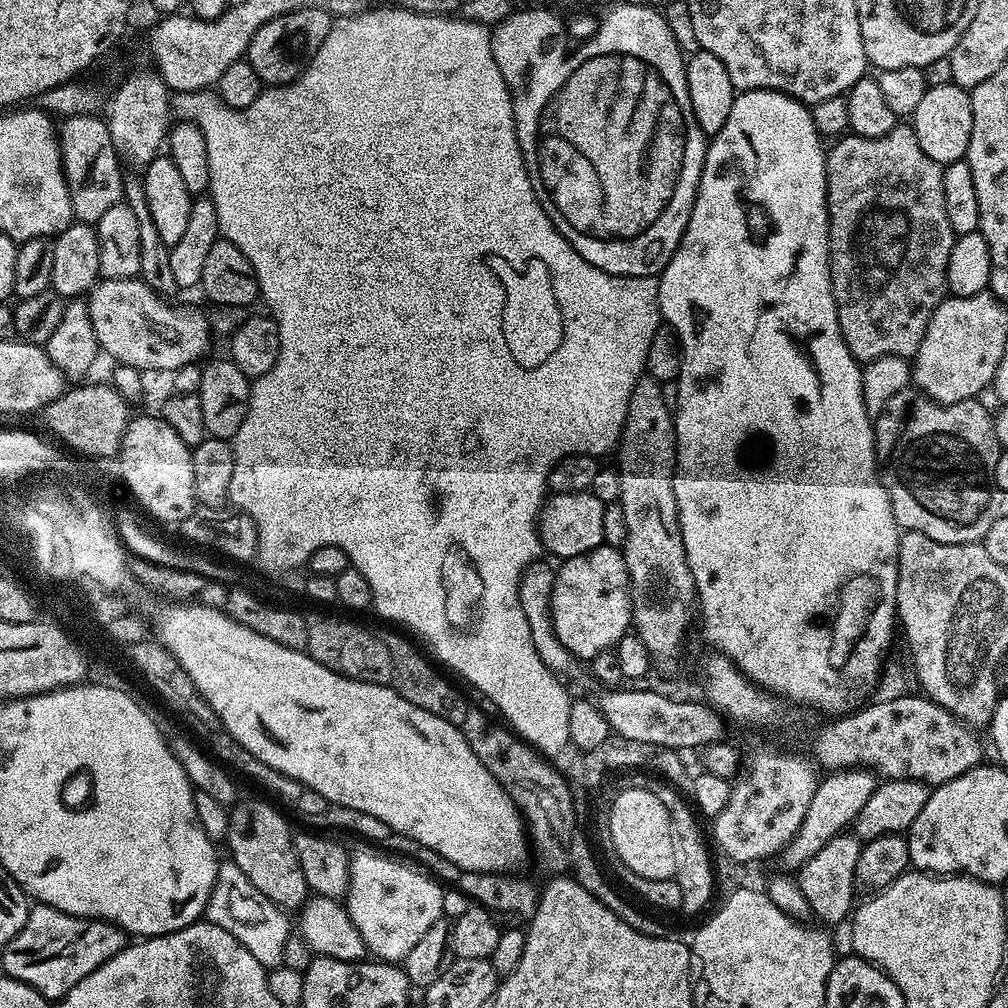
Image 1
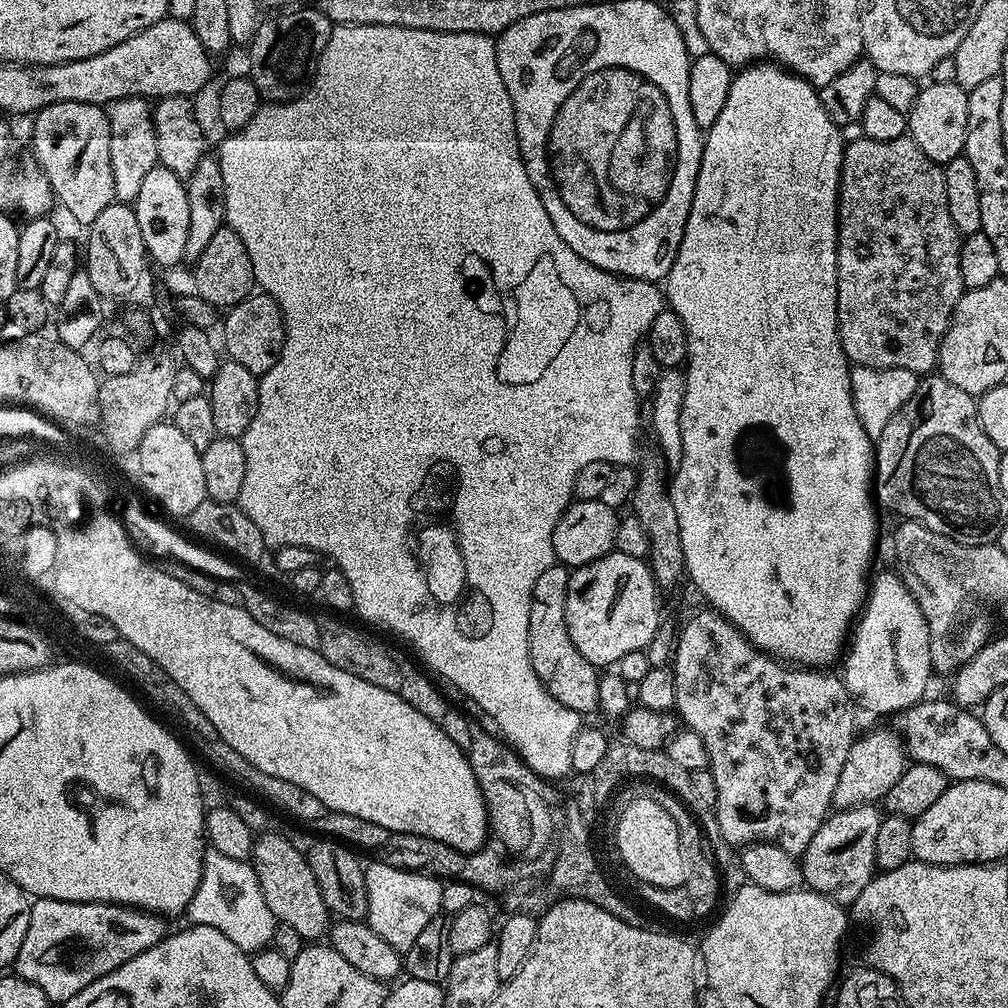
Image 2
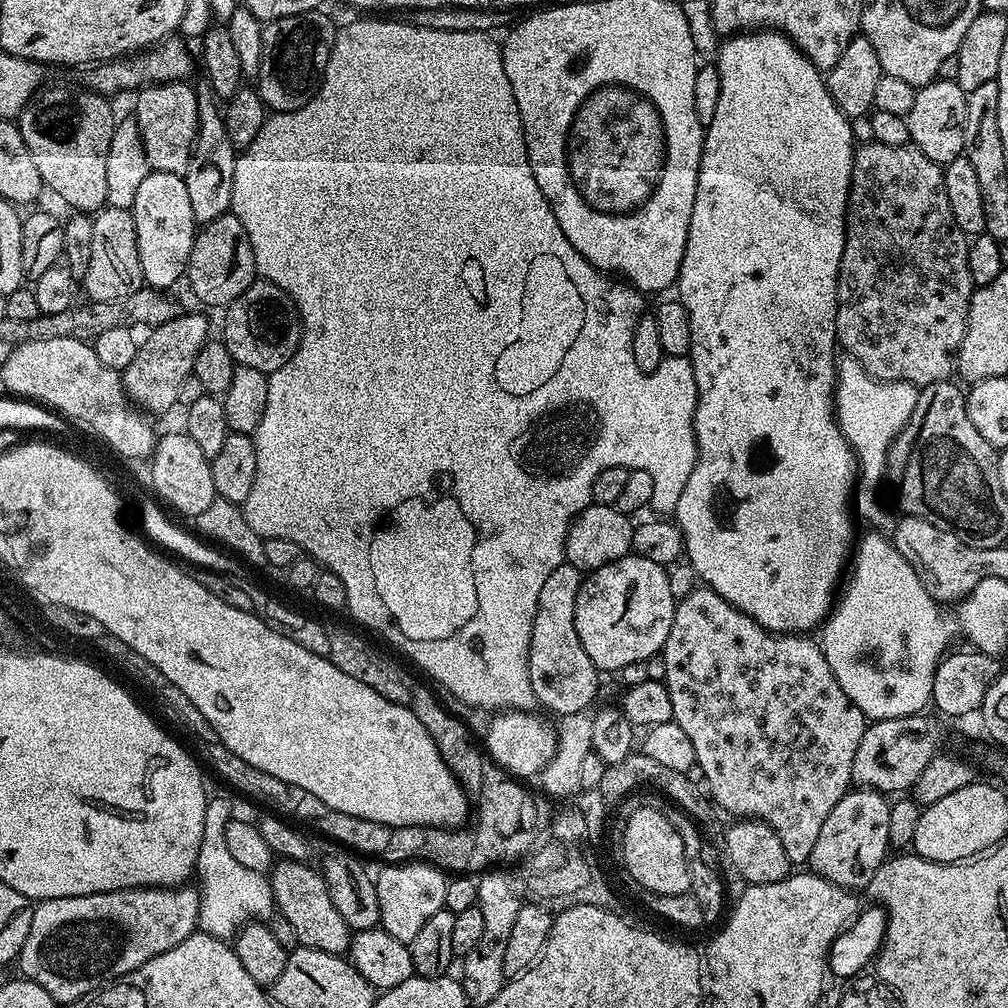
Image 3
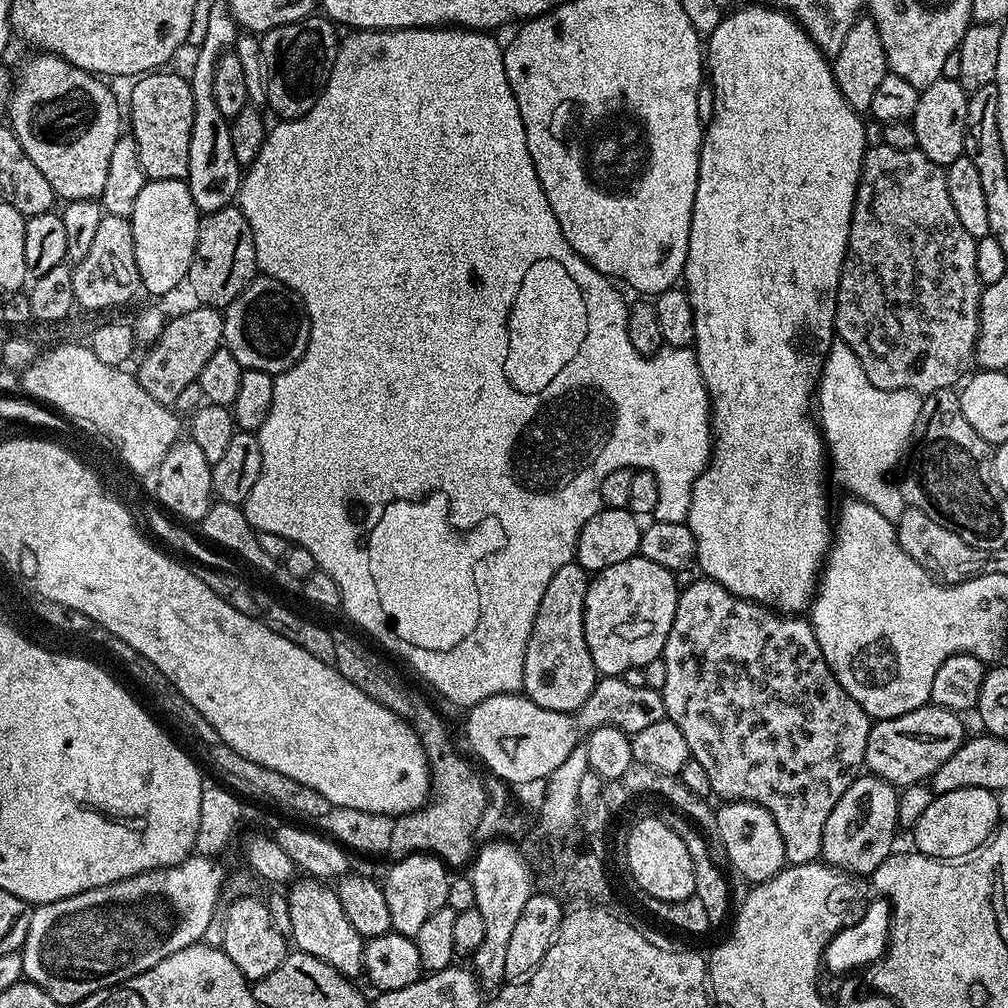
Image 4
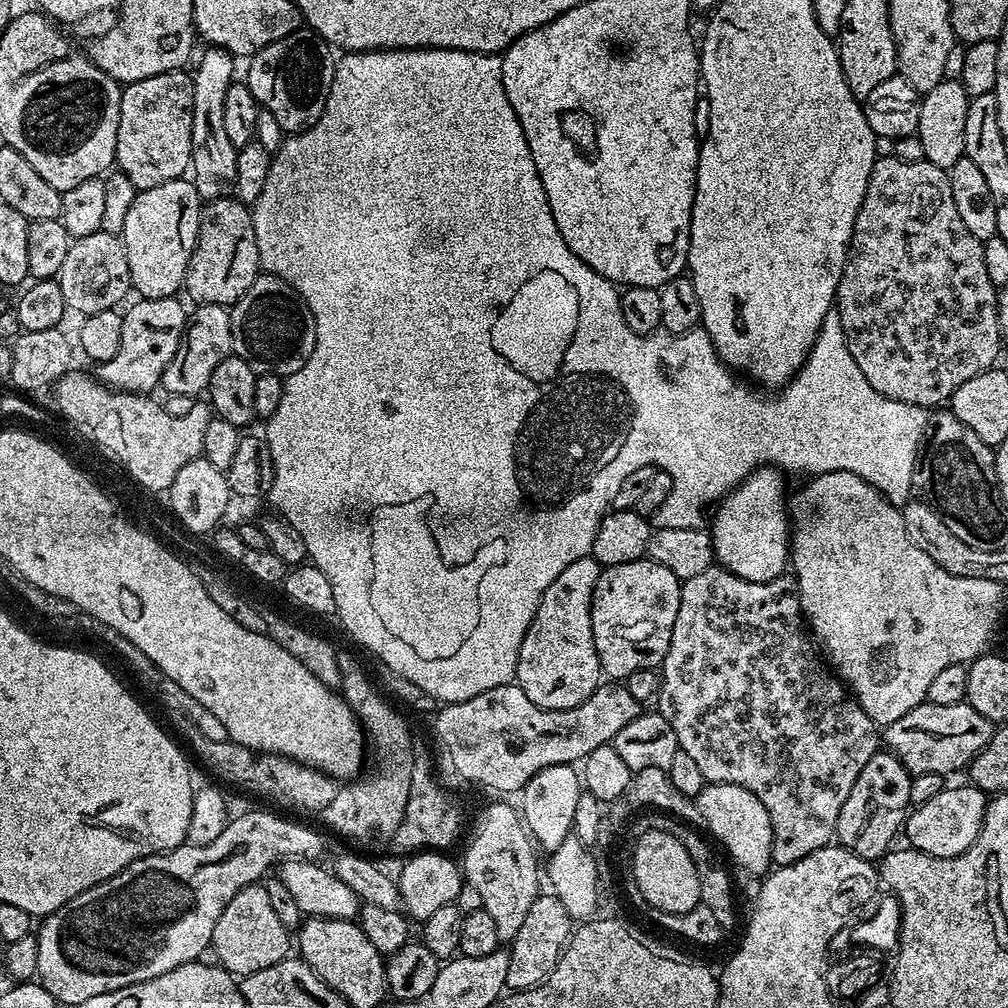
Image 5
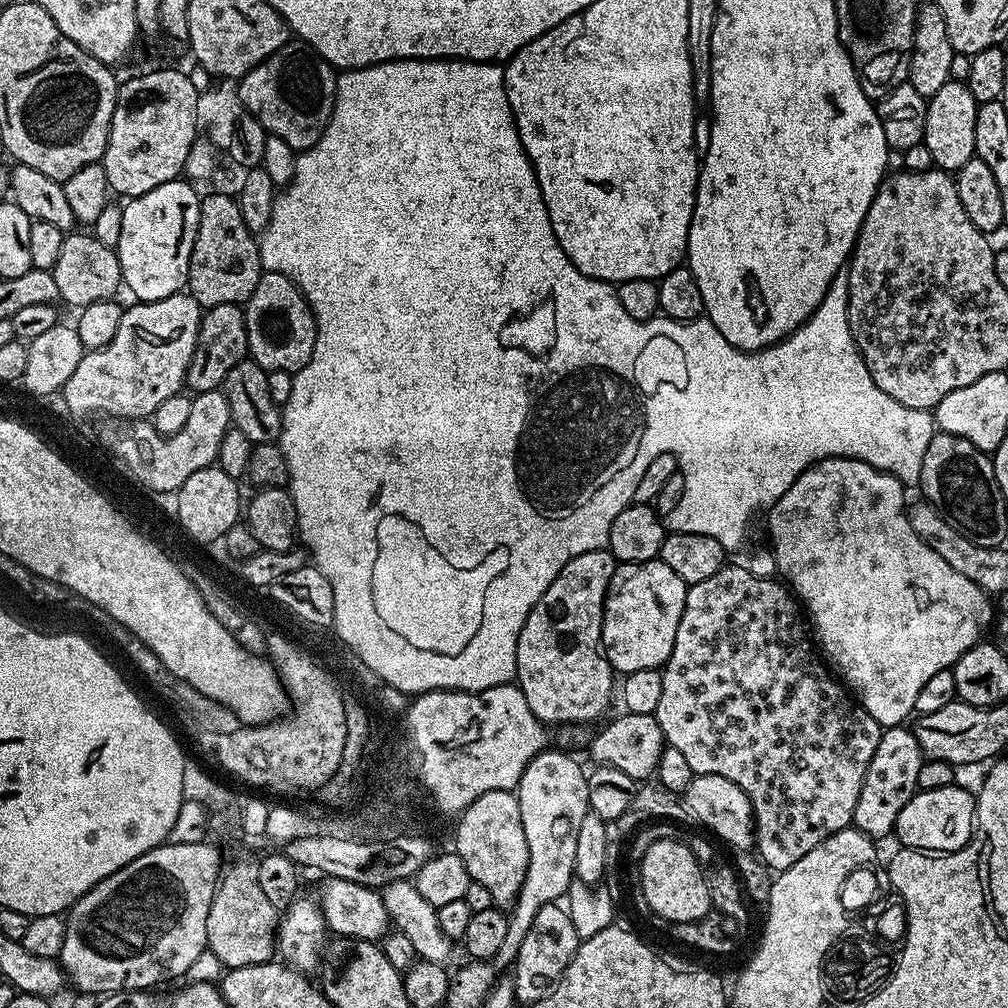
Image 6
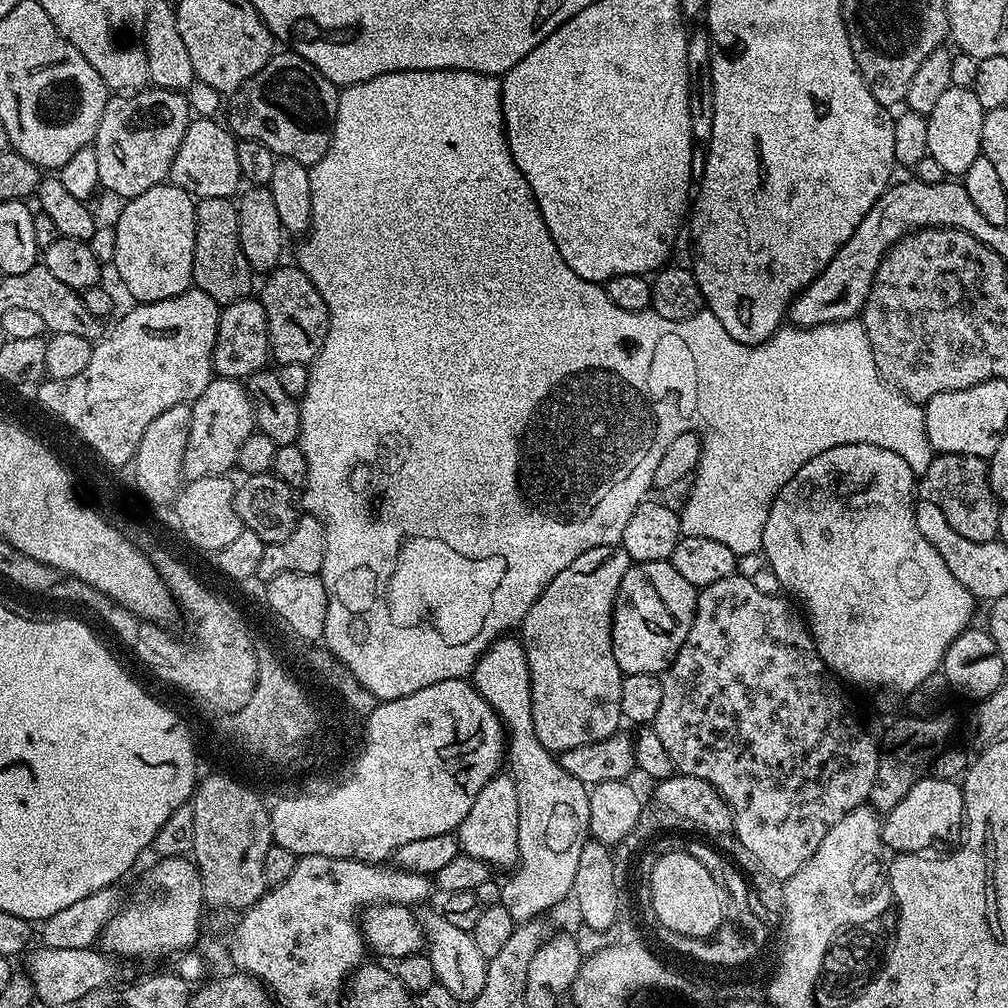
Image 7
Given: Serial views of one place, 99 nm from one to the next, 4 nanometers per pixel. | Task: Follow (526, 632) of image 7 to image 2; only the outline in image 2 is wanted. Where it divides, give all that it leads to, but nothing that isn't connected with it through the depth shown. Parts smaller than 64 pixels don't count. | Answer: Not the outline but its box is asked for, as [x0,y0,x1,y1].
[530,562,600,714]

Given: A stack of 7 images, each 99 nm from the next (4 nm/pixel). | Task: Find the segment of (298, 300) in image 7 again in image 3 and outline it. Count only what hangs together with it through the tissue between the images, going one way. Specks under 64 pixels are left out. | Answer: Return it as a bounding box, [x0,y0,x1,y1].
[222,279,302,374]

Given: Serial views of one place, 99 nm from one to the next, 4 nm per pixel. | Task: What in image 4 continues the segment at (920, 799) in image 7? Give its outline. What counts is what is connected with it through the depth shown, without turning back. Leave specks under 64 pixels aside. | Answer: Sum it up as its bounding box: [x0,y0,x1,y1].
[910,788,1001,862]

